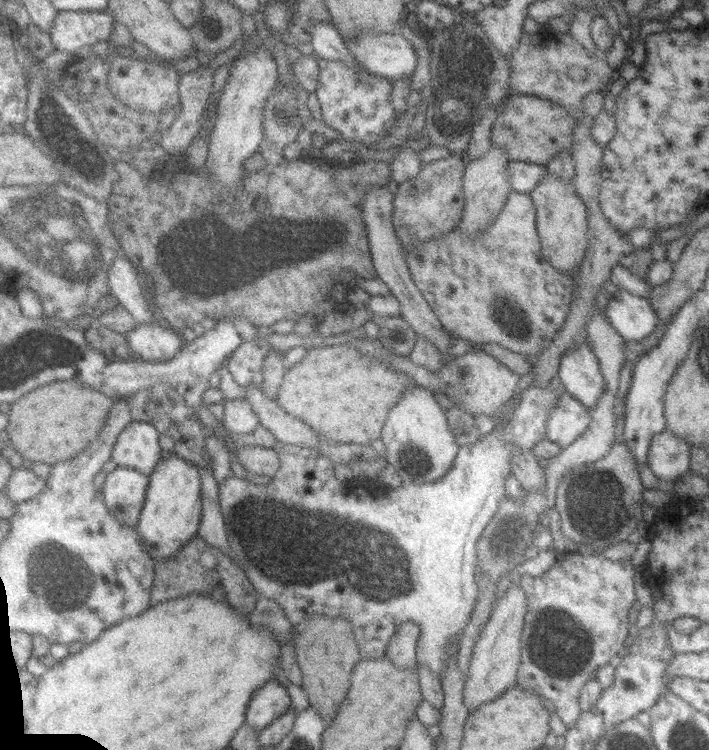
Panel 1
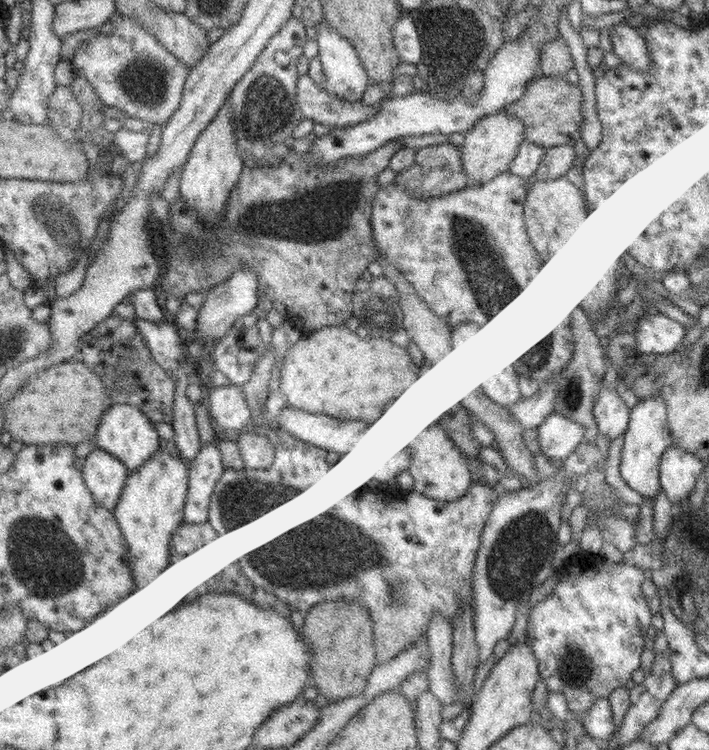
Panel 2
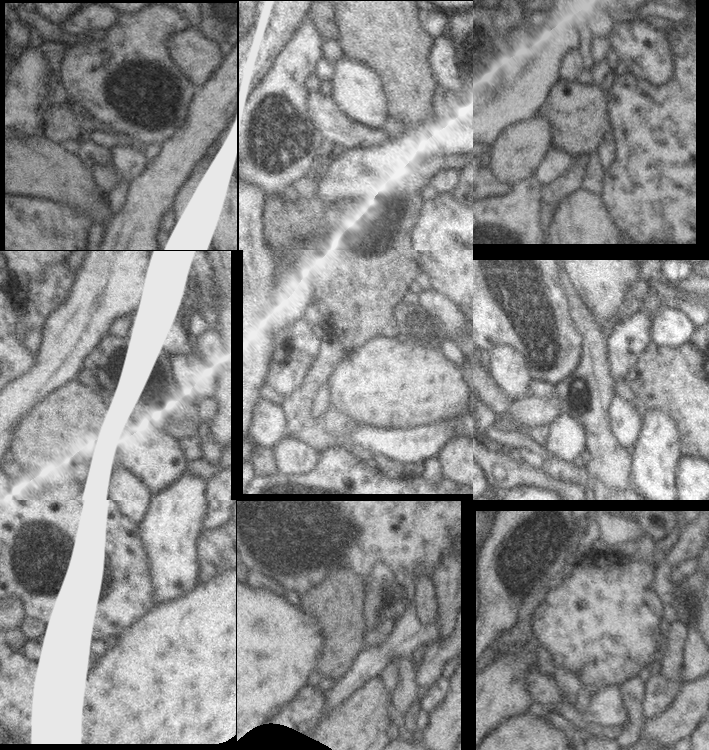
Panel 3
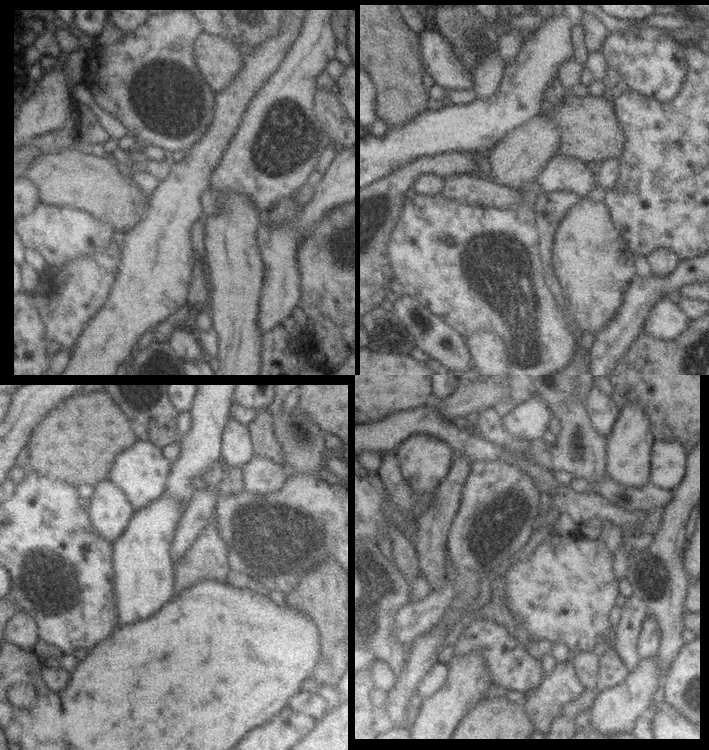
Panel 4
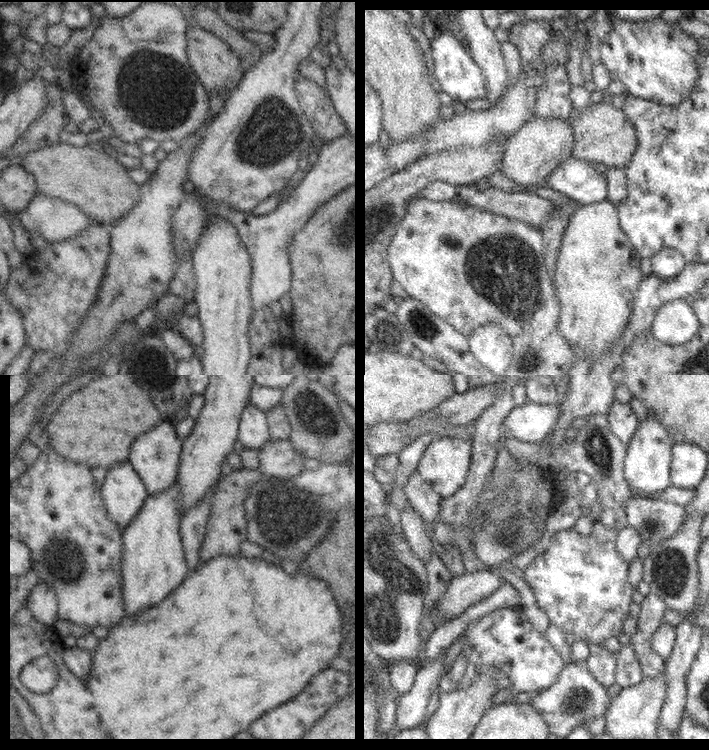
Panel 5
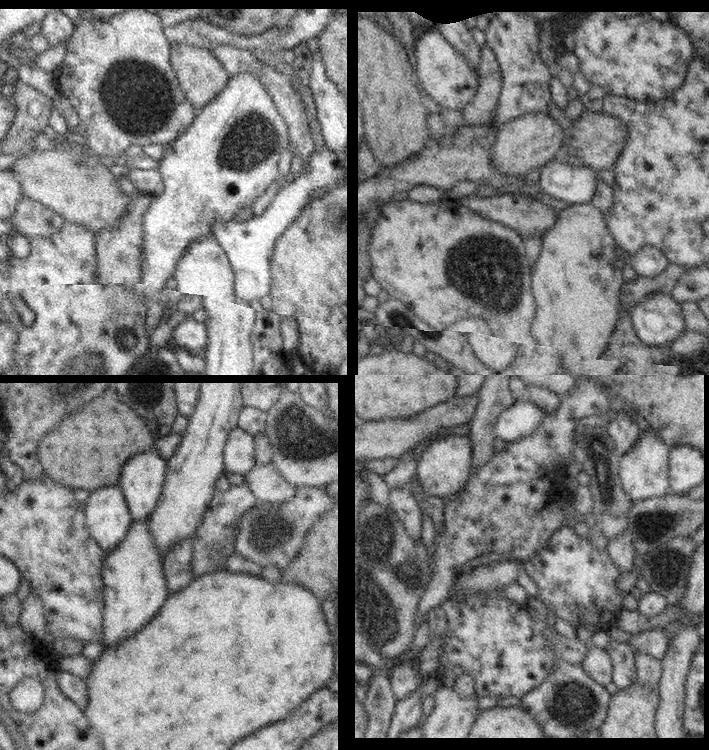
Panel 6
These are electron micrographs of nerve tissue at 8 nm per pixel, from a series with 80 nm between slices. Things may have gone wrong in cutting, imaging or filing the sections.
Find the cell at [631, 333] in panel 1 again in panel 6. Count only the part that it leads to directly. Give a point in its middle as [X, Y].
[658, 319]

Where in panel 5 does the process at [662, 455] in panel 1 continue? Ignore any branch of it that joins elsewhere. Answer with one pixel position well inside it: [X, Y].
[689, 463]

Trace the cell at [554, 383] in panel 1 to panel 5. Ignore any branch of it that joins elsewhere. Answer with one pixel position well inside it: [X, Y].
[535, 421]

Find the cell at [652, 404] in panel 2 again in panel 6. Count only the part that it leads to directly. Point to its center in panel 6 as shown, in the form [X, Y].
[644, 469]

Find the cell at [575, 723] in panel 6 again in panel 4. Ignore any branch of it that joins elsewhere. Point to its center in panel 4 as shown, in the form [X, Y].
[561, 686]

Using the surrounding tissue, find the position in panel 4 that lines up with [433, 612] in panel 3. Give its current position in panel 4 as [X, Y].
[423, 602]

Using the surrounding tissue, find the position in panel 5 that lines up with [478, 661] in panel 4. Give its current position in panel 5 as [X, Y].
[496, 660]

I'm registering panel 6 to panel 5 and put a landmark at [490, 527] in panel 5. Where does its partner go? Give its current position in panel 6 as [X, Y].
[488, 527]

